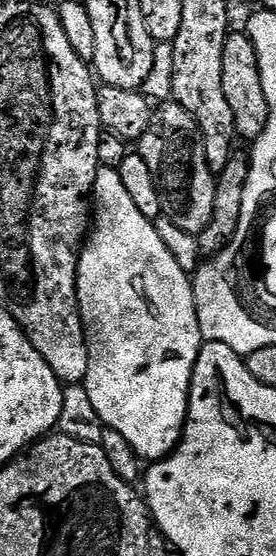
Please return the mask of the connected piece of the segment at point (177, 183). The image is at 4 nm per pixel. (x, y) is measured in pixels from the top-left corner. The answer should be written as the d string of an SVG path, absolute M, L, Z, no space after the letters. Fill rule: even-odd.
M163 102L152 111L151 121L137 141L137 154L145 158L153 178L157 182L159 197L163 203L163 215L167 216L183 231L197 234L209 226L213 218L213 198L215 197L216 173L211 171L209 158L205 158L205 142L197 122L181 105L174 102Z

